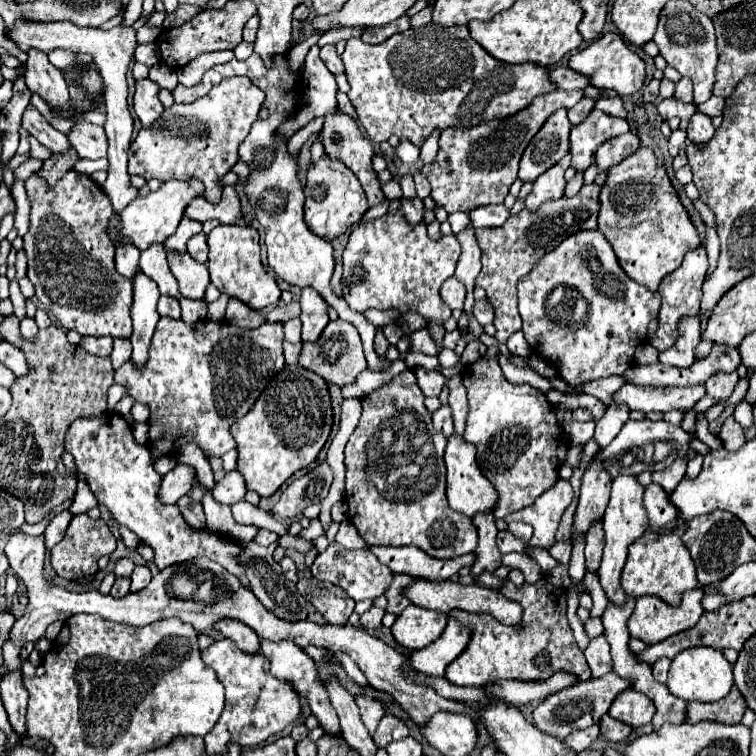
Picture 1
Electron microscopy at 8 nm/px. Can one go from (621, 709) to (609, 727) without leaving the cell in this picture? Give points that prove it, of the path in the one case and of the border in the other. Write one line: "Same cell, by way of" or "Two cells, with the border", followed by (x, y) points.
Two cells, with the border (608, 713), (610, 714), (610, 716), (616, 718), (616, 720), (620, 720), (620, 722), (628, 724), (628, 726), (631, 726), (633, 729)

